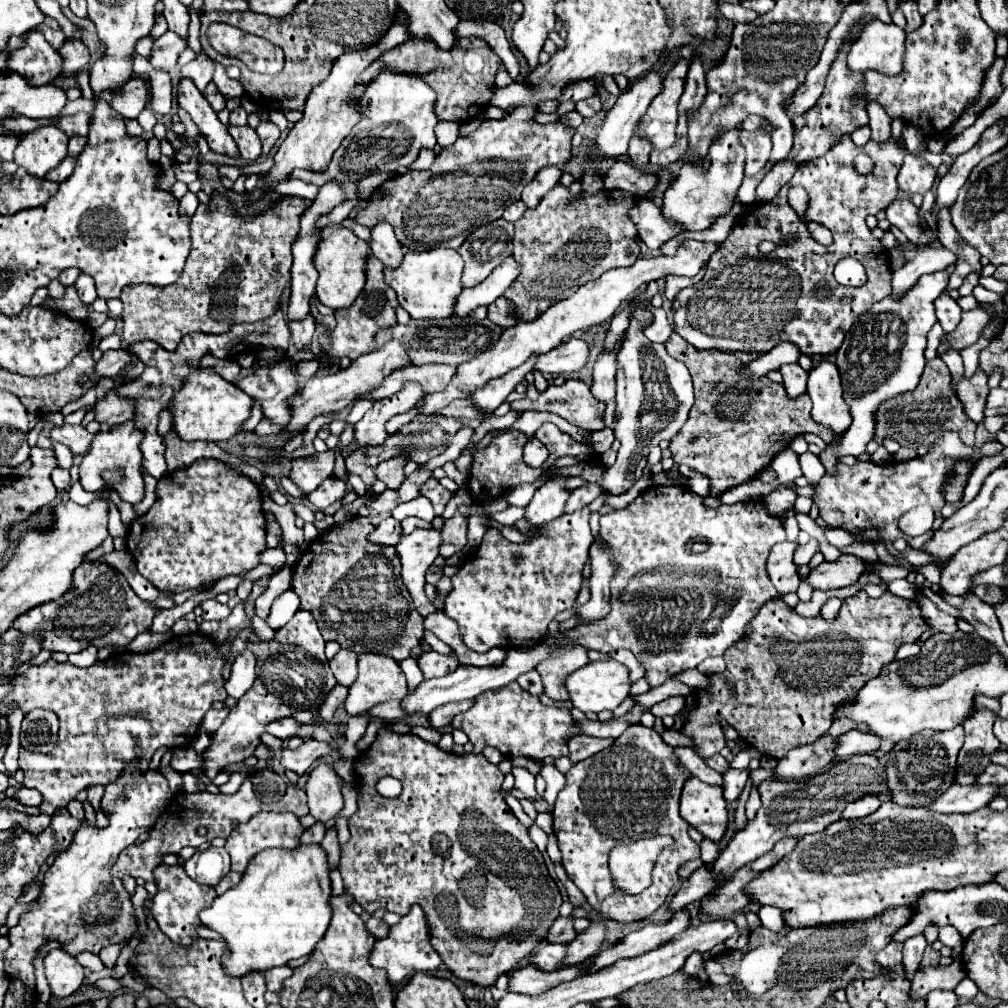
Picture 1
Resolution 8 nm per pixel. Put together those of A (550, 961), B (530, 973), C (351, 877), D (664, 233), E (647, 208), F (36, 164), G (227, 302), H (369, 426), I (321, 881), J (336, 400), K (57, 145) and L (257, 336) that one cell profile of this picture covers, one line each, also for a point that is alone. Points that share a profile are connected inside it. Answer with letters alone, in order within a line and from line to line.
A
B
C
D E
F K
G
H
I
J
L

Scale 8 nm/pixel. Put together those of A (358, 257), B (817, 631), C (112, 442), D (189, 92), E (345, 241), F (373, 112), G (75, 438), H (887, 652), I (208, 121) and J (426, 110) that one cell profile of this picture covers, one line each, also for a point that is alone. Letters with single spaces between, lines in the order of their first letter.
A E
B H
C
D I
F J
G

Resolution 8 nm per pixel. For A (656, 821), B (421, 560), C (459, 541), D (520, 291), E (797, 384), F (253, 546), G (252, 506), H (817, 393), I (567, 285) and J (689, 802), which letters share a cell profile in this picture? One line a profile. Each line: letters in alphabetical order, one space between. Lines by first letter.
A
B
C
D I
E
F G
H
J

